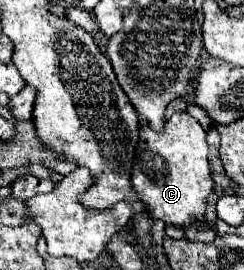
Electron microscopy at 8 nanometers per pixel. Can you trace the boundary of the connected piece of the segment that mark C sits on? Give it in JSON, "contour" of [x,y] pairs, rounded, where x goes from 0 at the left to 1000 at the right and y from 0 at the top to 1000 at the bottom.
{"contour":[[[709,419],[668,493],[635,493],[611,463],[586,463],[570,507],[537,678],[570,737],[611,767],[619,804],[717,841],[766,841],[824,811],[873,700],[873,663],[848,596],[840,485],[816,448],[775,419]]]}

